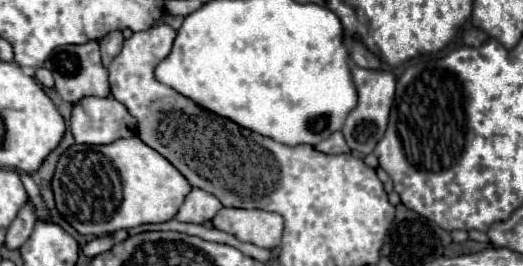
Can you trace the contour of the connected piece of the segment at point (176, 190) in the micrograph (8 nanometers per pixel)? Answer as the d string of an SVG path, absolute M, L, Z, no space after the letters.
M139 137L117 139L109 145L71 145L57 161L51 181L57 211L81 235L109 235L119 229L133 229L143 223L165 223L177 215L177 209L191 191L189 181L155 149Z

